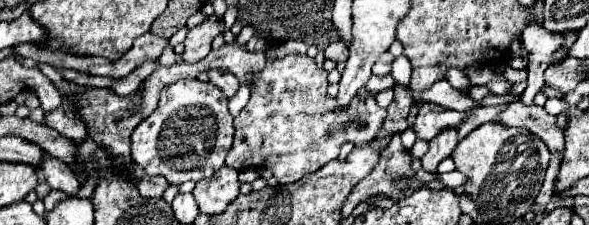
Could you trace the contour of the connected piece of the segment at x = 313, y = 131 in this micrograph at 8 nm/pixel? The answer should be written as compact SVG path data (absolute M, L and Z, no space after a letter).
M289 53L285 57L267 59L263 71L255 75L255 83L251 89L251 99L243 107L243 111L235 117L235 139L231 145L231 151L227 153L227 165L235 167L237 171L243 171L247 167L255 169L267 169L273 173L273 177L285 185L299 181L305 173L315 173L325 163L337 159L339 149L343 143L353 143L357 147L369 143L377 131L383 125L385 109L375 103L373 95L367 97L355 97L345 111L335 109L335 97L329 97L327 93L327 71L317 65L317 61L309 55L301 53Z

